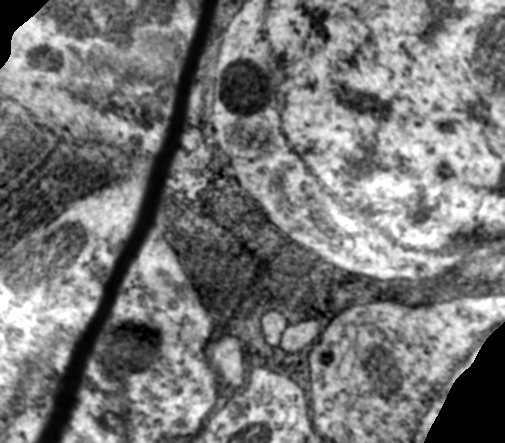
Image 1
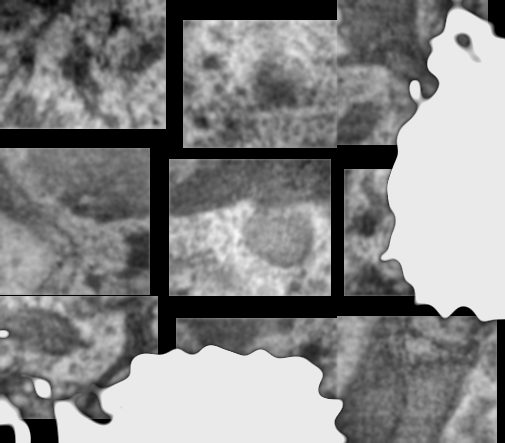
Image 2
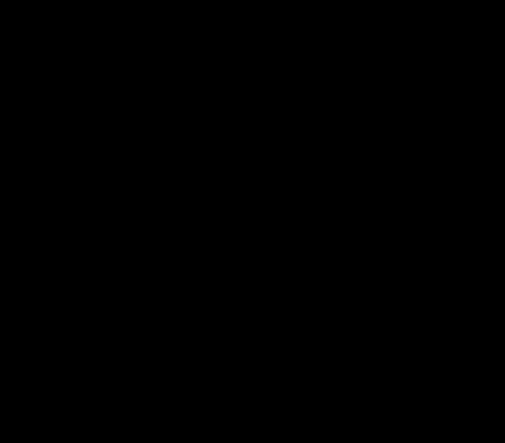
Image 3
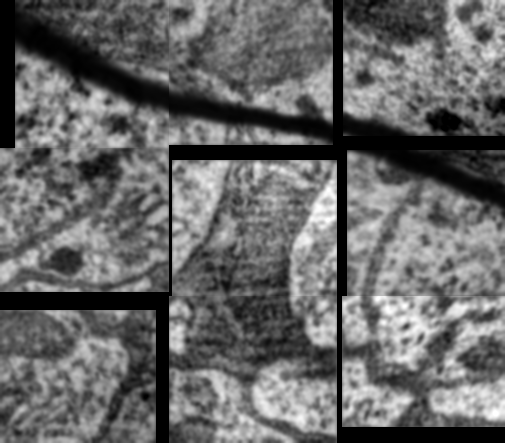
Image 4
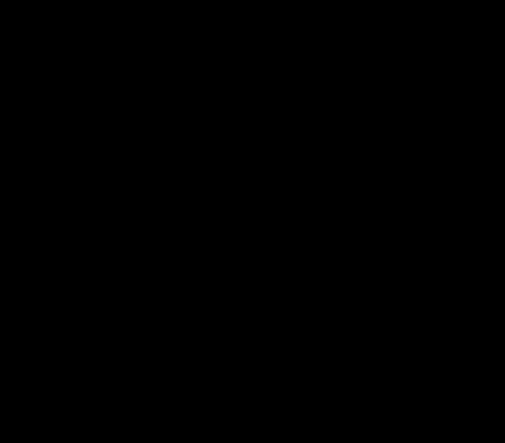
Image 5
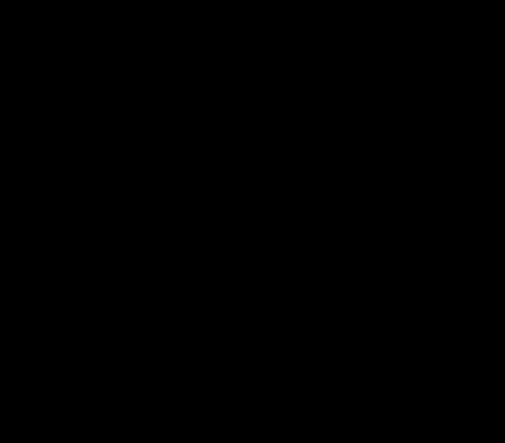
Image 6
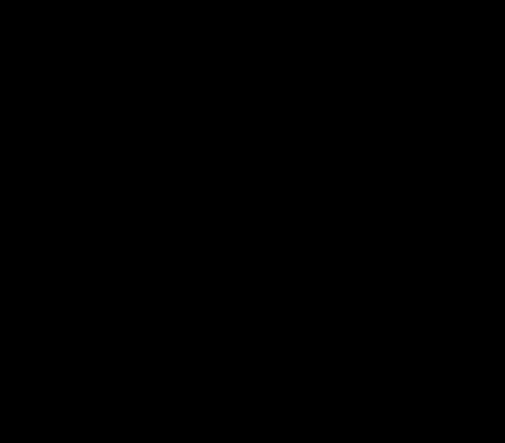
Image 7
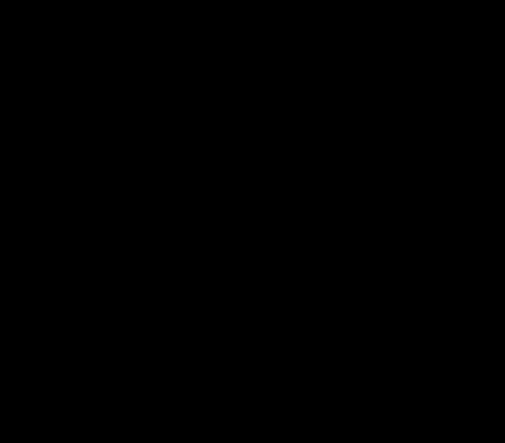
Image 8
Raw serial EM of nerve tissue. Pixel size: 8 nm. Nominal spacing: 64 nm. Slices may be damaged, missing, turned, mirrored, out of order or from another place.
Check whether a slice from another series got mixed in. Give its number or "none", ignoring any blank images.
none

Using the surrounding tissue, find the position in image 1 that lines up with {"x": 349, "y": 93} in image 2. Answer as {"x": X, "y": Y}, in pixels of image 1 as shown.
{"x": 350, "y": 359}

